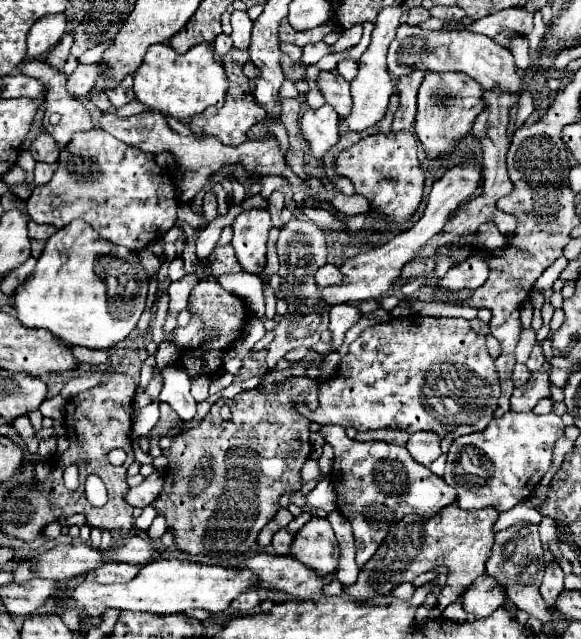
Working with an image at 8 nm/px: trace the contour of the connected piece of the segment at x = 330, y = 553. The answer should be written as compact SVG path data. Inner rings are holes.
M313 516L295 534L291 554L303 564L319 570L319 574L335 572L339 564L339 544L329 520Z

